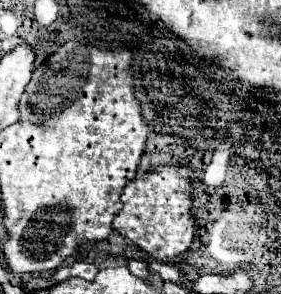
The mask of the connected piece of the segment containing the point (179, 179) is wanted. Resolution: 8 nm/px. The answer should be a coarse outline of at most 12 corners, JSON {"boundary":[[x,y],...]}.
{"boundary":[[192,170],[134,178],[112,226],[152,258],[194,238]]}

